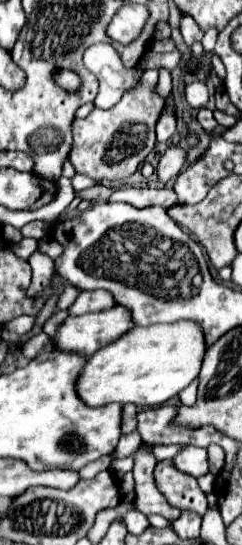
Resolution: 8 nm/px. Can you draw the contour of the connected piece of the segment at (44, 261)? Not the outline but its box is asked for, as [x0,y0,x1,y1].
[28,251,54,295]

